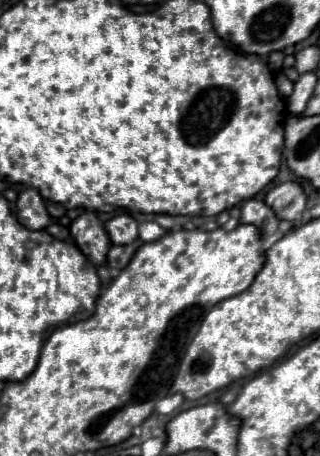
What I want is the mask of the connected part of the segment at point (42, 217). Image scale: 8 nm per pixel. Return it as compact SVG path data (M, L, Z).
M25 189L17 199L17 217L27 229L45 229L51 223L45 201L37 189Z

